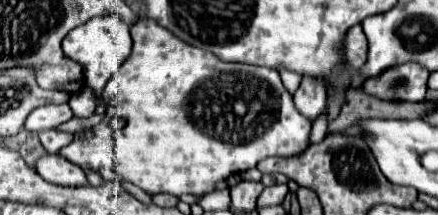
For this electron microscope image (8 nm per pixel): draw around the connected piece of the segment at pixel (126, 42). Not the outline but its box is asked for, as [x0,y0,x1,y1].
[62,17,132,103]

